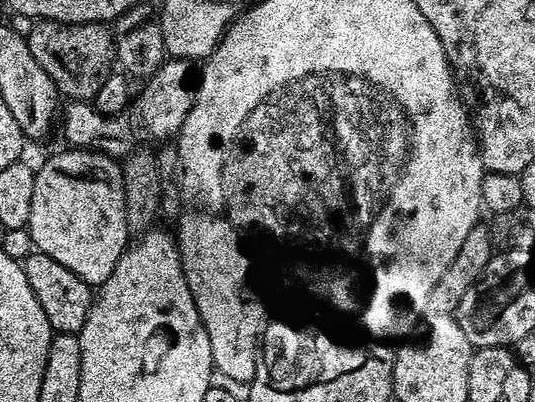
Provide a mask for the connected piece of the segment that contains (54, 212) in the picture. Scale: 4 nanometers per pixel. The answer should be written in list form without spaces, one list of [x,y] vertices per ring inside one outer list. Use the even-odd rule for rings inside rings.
[[[63,149],[50,155],[41,166],[35,167],[34,200],[30,200],[30,220],[26,231],[31,238],[31,245],[39,253],[50,256],[50,260],[58,260],[62,268],[70,268],[74,276],[93,288],[99,288],[106,276],[114,272],[114,264],[118,264],[130,245],[124,203],[124,171],[121,163],[111,154],[101,154],[95,150]]]

